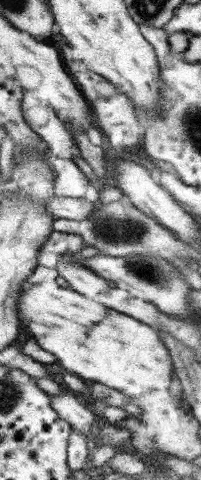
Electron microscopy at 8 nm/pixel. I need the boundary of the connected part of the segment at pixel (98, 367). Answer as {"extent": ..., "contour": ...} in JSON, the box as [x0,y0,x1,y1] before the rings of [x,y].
{"extent":[17,282,176,395],"contour":[[[25,282],[21,287],[17,306],[19,320],[25,325],[27,333],[35,338],[35,342],[39,343],[43,350],[55,355],[56,363],[63,371],[77,375],[88,384],[102,383],[111,389],[137,395],[164,390],[170,384],[170,379],[176,375],[171,354],[161,341],[159,332],[133,317],[111,311],[70,288],[65,289],[53,283],[33,285]]]}

